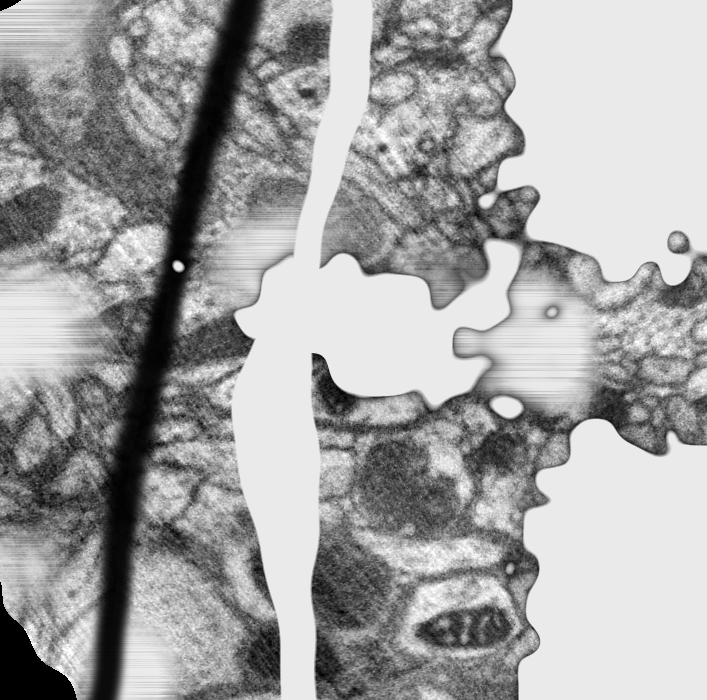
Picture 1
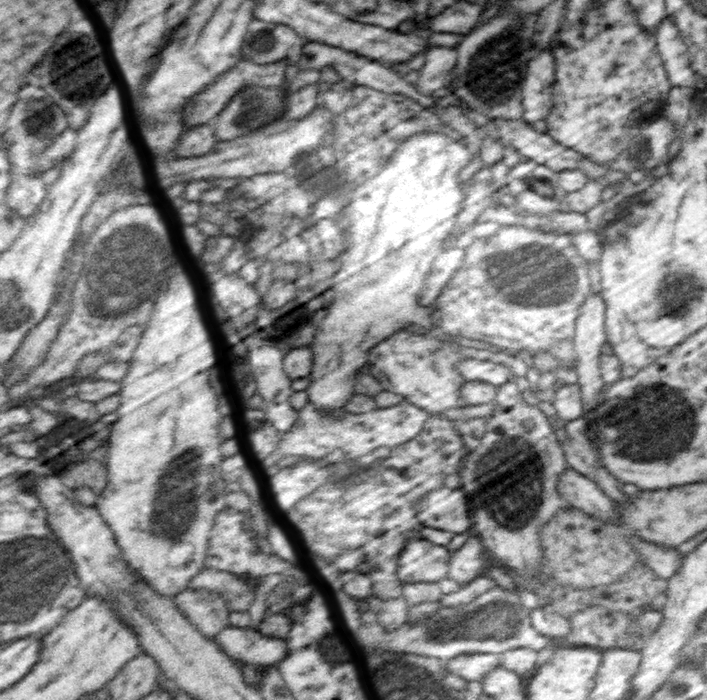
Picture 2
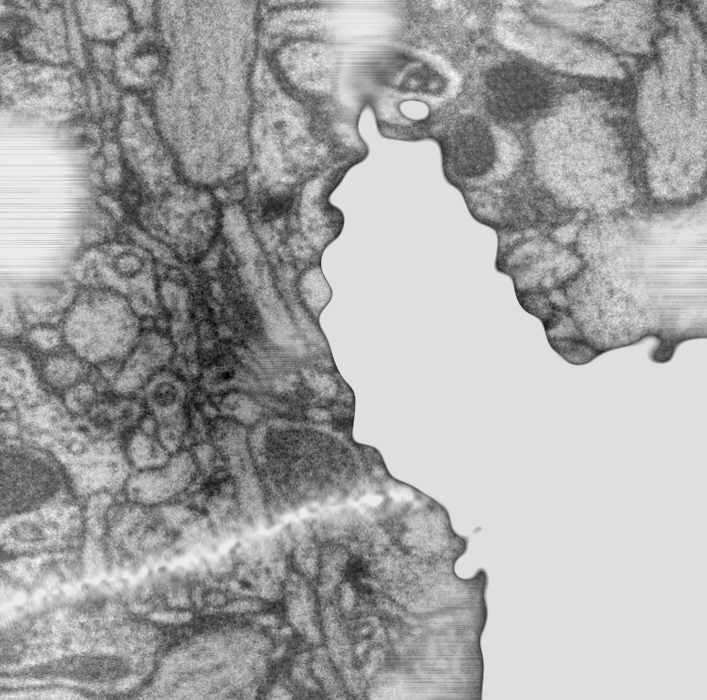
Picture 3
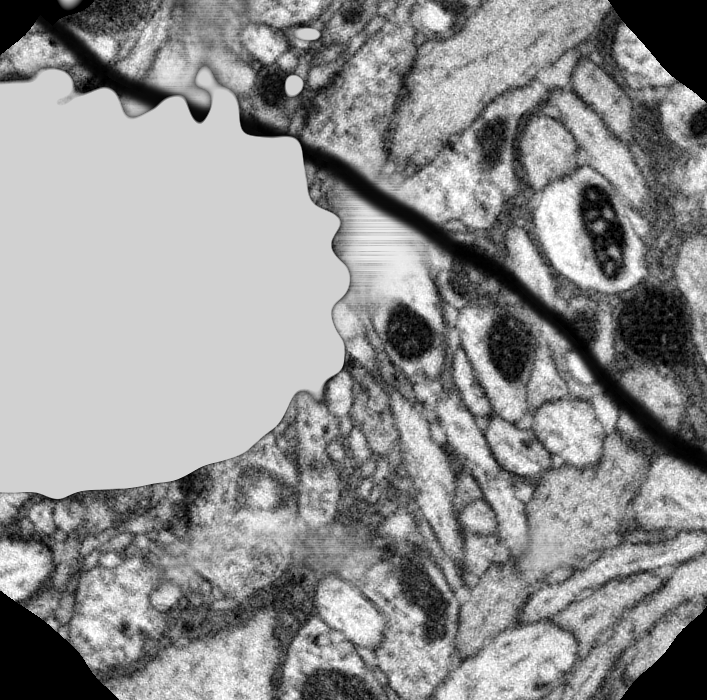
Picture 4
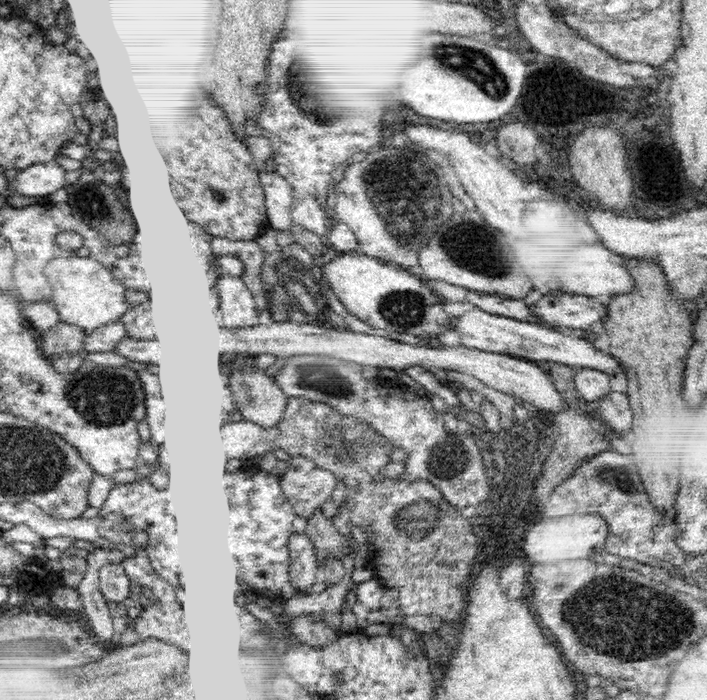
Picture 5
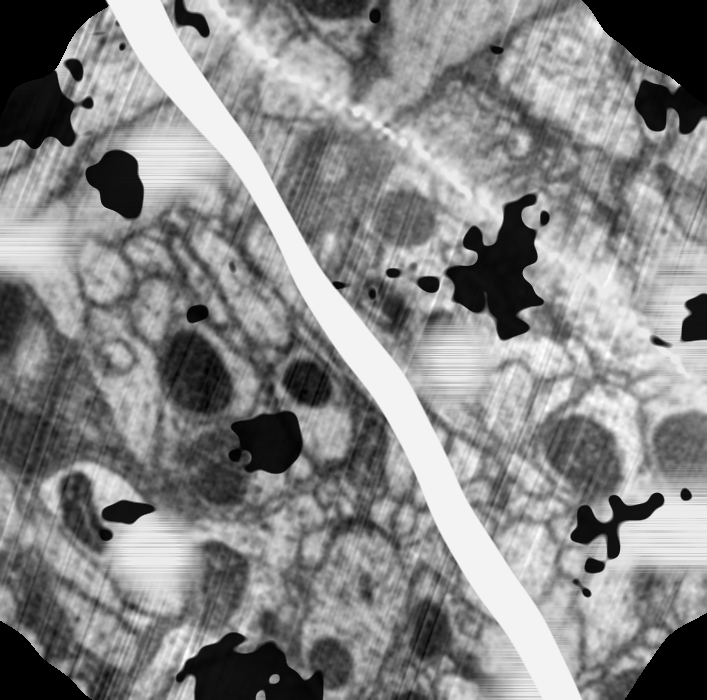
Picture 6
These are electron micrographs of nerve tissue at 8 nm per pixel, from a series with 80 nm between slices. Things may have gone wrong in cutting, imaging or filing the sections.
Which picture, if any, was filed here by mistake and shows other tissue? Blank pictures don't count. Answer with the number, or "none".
2

